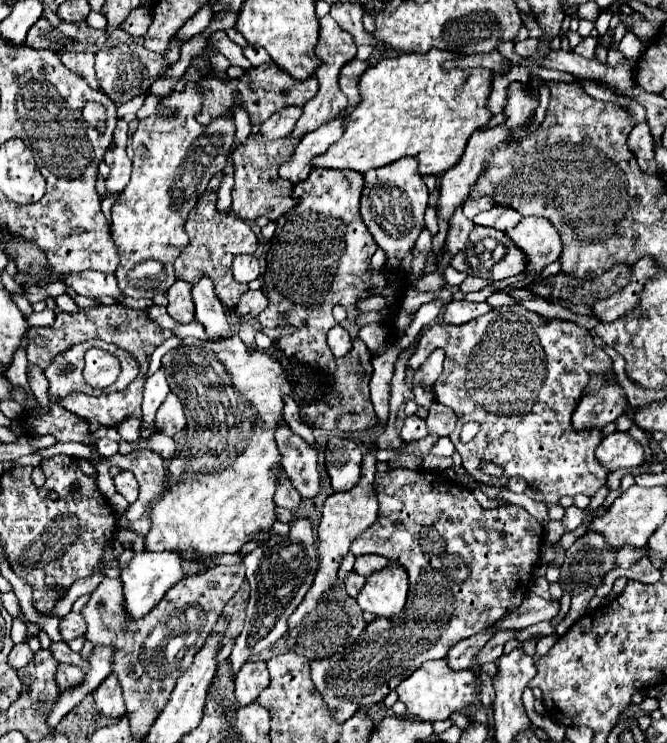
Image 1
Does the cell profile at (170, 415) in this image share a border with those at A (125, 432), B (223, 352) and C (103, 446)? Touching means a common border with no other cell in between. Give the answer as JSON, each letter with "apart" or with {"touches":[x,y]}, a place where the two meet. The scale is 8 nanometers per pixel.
{"A":"apart","B":{"touches":[182,408]},"C":"apart"}

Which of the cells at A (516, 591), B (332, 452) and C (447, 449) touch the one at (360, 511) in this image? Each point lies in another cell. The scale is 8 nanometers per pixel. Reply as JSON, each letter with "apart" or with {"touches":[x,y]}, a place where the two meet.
{"A":{"touches":[377,512]},"B":{"touches":[358,480]},"C":"apart"}

